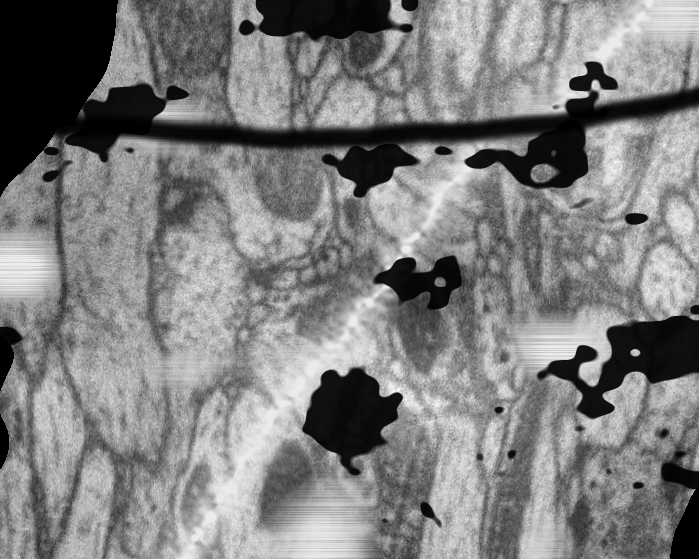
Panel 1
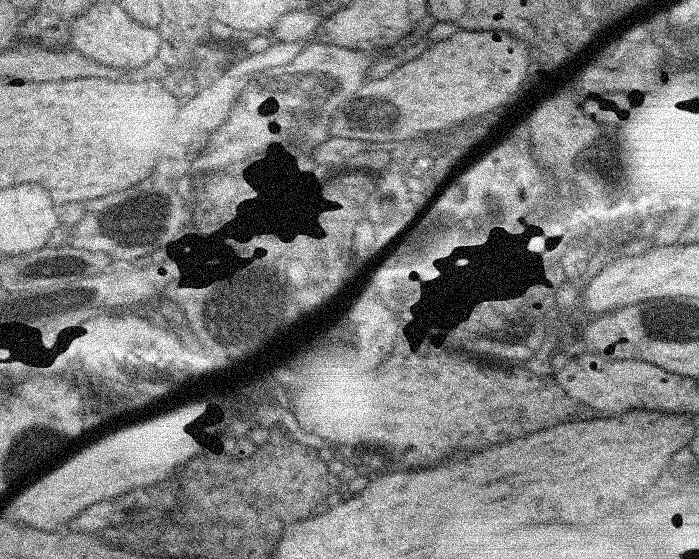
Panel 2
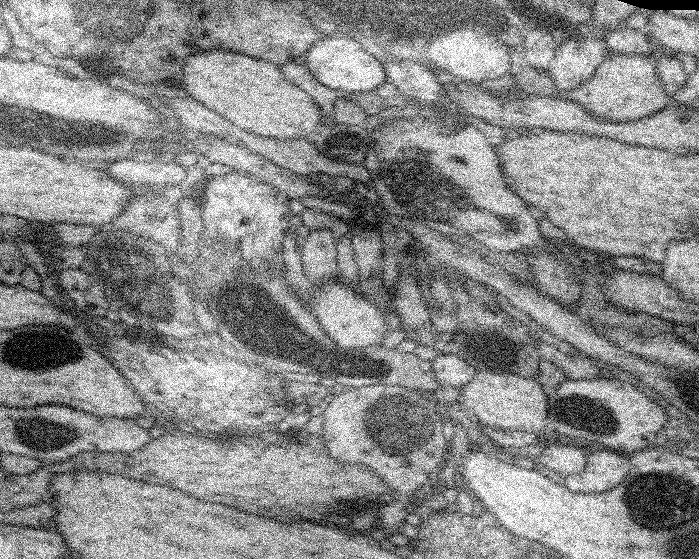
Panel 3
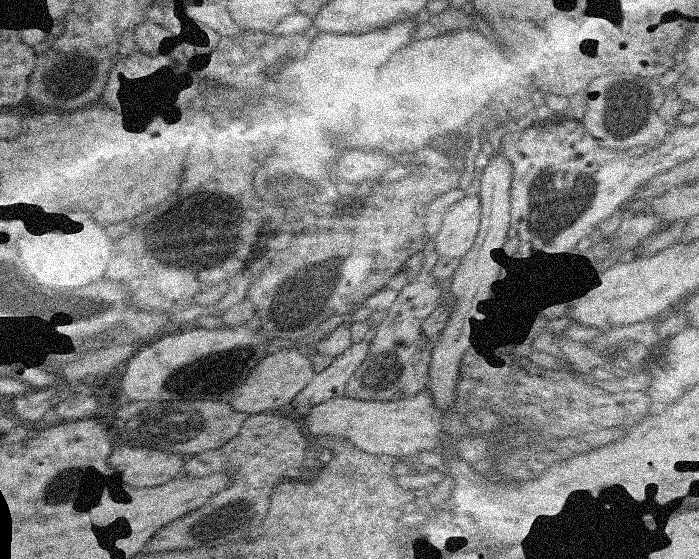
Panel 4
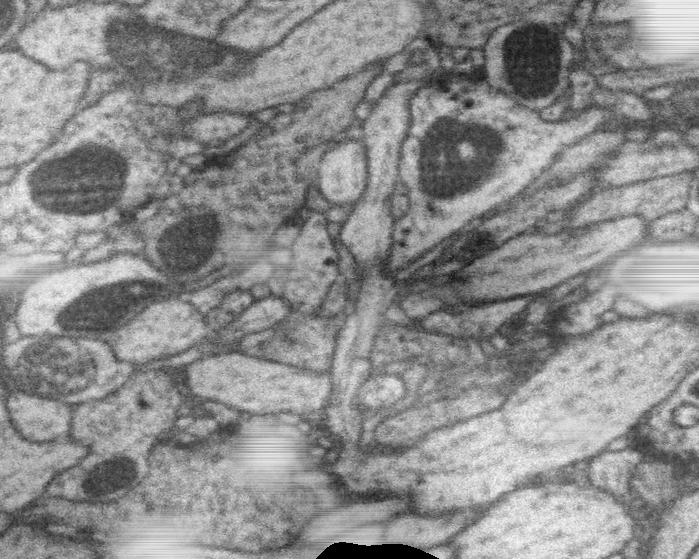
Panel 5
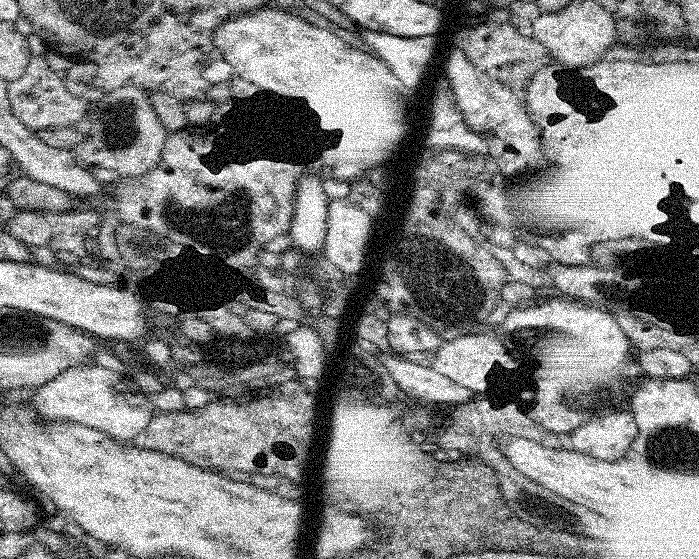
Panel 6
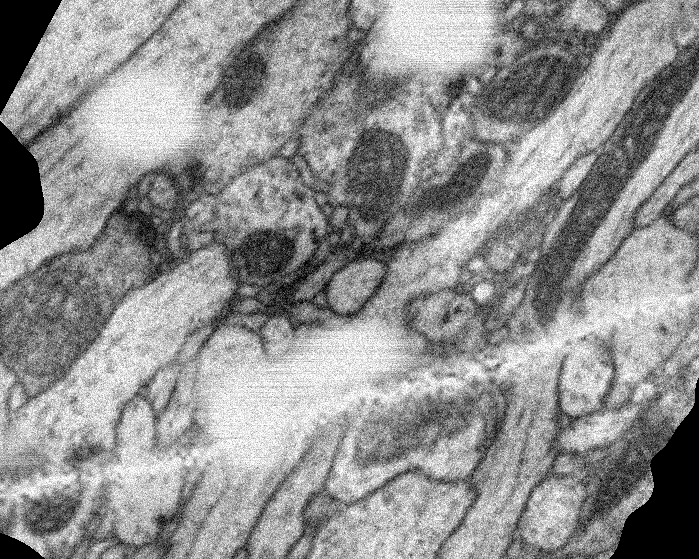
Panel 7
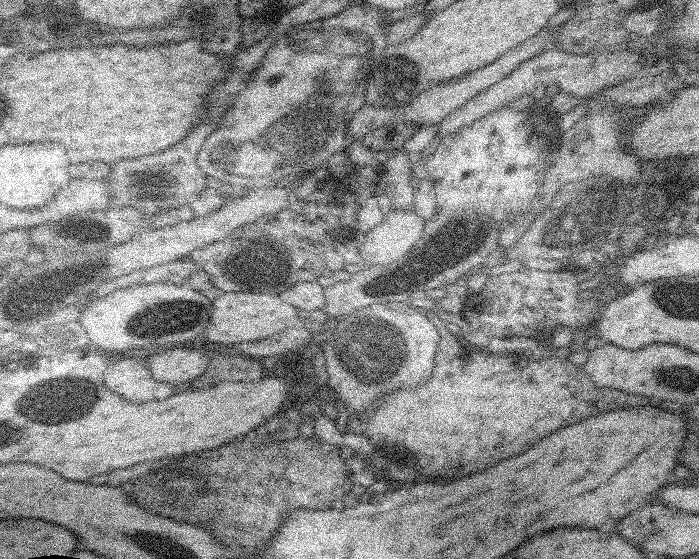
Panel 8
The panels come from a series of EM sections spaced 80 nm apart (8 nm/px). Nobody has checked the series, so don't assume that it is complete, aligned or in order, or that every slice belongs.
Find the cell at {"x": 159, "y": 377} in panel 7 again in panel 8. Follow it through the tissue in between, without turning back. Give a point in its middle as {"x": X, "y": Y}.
{"x": 180, "y": 364}

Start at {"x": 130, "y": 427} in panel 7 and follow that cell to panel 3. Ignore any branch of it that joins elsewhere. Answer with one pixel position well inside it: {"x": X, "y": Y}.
{"x": 604, "y": 470}

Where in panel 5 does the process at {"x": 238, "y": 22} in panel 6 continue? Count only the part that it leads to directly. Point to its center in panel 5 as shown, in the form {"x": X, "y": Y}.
{"x": 346, "y": 38}

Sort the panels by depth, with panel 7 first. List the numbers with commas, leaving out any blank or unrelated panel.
7, 1, 3, 8, 2, 6, 4, 5

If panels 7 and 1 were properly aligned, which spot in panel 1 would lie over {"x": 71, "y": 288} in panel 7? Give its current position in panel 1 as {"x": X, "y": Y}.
{"x": 186, "y": 65}

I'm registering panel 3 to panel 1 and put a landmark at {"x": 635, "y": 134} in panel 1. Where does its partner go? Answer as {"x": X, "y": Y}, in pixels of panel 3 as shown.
{"x": 467, "y": 135}

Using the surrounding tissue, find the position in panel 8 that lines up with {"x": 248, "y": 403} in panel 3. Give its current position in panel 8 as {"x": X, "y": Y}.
{"x": 495, "y": 312}

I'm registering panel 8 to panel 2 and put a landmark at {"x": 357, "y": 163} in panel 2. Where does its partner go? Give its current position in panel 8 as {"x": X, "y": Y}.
{"x": 372, "y": 144}

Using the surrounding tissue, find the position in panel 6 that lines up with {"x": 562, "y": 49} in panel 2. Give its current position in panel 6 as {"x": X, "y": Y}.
{"x": 166, "y": 29}

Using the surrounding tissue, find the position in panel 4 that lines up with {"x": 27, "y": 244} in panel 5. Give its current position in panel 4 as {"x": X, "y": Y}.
{"x": 144, "y": 307}

